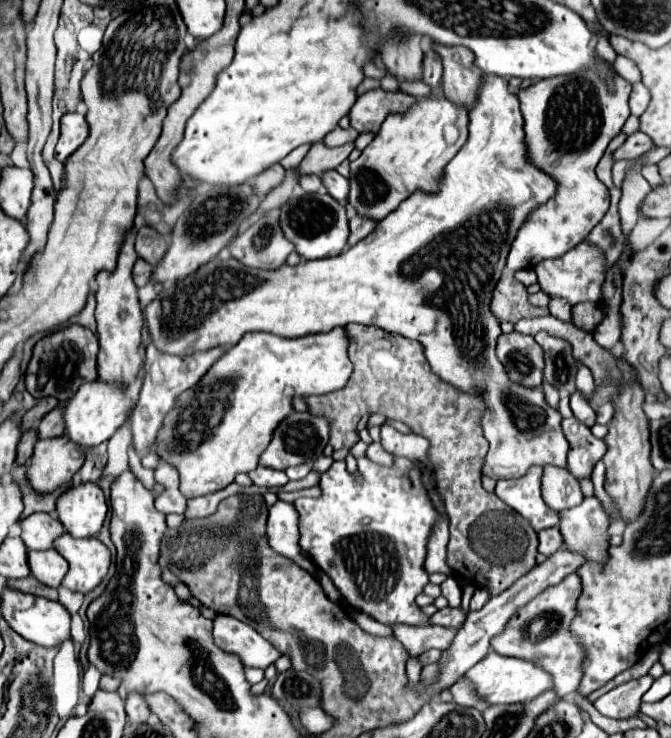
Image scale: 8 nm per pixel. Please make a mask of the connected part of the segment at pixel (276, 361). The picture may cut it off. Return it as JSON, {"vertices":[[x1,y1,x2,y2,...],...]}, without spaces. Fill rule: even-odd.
{"vertices":[[337,327,329,333,313,333,297,339,285,339,273,333,247,333,235,347,227,349,195,387,177,397,175,407,165,415,163,427,153,443,157,457,179,471,181,493,187,499,209,495,233,483,237,473,253,471,259,465,259,455,269,445,275,427,293,411,295,397,325,395,347,385,353,371,347,347,347,331]]}

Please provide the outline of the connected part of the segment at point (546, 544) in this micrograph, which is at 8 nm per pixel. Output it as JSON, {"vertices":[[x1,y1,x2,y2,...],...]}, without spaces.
{"vertices":[[549,527,539,531,539,553,543,555,553,555,563,547,563,537,559,533,559,527]]}

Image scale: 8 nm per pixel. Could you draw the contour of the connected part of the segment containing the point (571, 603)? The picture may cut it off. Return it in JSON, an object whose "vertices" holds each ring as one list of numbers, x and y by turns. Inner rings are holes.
{"vertices":[[577,573,567,575,557,585,547,587,527,605,519,607,517,613,507,621,505,629,491,639,491,649,499,655,527,659,537,667,543,667,555,681,555,691,561,699,577,693,581,681,581,659,583,647,569,633,569,623,575,617,575,603,581,595,581,579]]}

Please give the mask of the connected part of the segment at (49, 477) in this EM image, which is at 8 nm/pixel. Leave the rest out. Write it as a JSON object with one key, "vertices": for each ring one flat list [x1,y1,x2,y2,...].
{"vertices":[[67,435,39,439,27,475,37,491,49,493,61,485,71,483,83,461,85,449,73,443]]}

